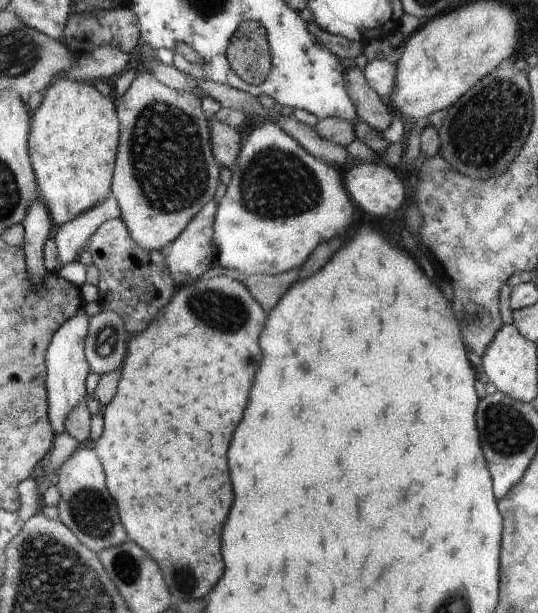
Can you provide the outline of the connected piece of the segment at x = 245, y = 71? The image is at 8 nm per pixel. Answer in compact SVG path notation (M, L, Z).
M245 20L241 23L229 44L227 59L243 81L261 85L270 68L270 51L260 21Z

